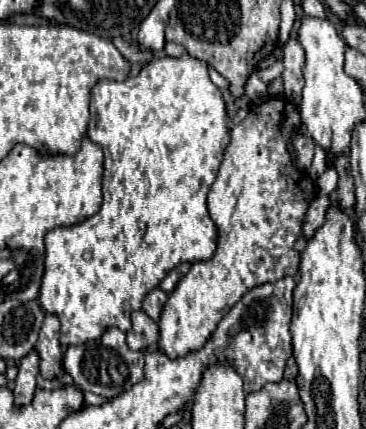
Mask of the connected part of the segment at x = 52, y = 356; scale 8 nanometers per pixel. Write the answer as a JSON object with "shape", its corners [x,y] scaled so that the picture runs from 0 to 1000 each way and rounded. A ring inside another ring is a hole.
{"shape":[[[126,734],[98,814],[115,837],[109,874],[126,883],[158,879],[169,865],[169,809],[158,800],[158,744],[148,744],[148,734]]]}

